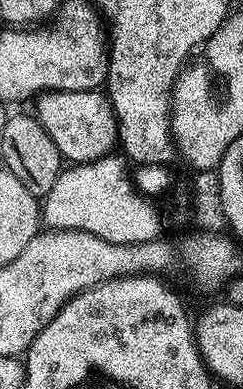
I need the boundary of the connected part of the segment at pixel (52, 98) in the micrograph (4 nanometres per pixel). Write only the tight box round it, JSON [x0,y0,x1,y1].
[37,89,119,163]

